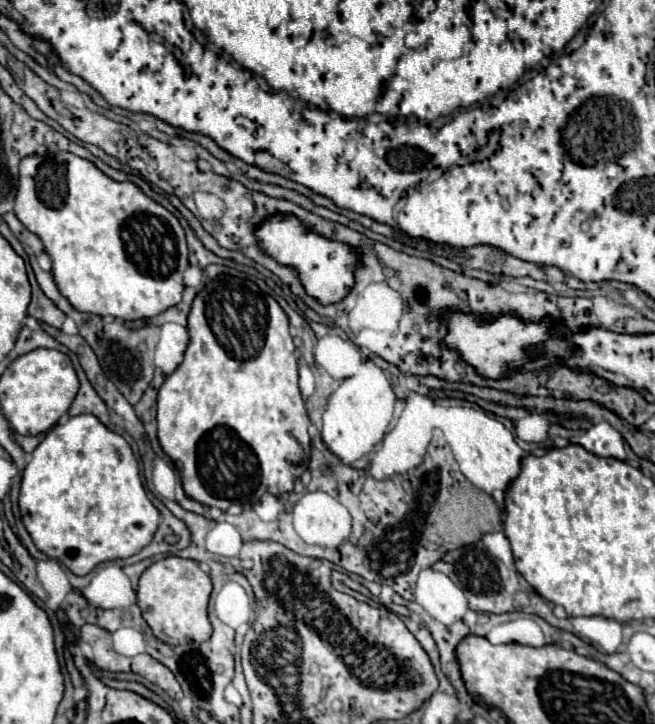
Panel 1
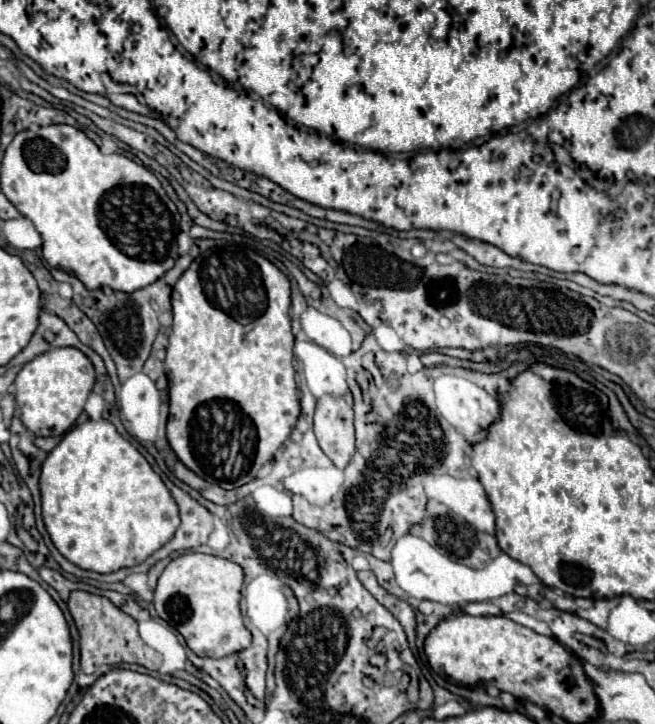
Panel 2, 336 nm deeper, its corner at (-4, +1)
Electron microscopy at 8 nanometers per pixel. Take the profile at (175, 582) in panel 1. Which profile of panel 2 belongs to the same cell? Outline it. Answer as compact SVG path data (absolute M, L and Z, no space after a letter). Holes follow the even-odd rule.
M189 552L169 562L169 566L159 576L153 606L157 614L169 622L187 642L187 646L201 658L223 658L243 648L251 646L251 632L245 628L243 614L241 614L241 586L243 586L243 568L231 560L211 556L211 554L197 554Z

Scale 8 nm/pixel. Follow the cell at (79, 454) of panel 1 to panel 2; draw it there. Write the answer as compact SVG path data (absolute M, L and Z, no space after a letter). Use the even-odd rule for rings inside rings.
M109 420L73 426L41 470L43 520L55 548L83 570L117 572L145 562L179 528L179 508L143 454Z

